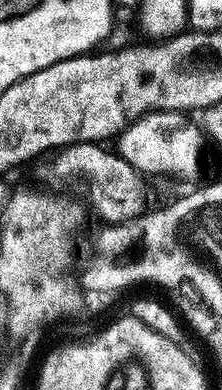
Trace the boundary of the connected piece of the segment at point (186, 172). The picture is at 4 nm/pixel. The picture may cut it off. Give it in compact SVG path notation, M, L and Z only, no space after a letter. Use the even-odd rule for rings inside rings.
M148 112L138 118L118 137L118 154L141 174L152 176L177 176L192 180L200 172L200 155L204 152L206 136L199 127L184 124L183 112Z

